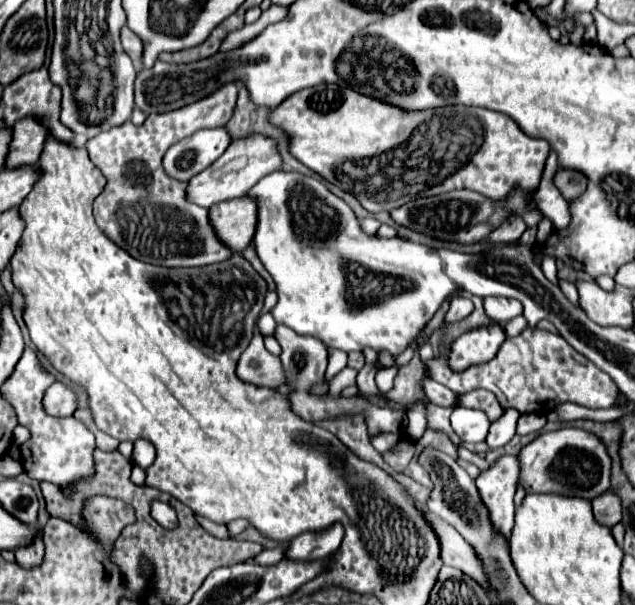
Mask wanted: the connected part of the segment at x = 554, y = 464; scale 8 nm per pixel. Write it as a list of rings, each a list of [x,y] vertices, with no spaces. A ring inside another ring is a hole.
[[[565,427],[541,433],[517,455],[521,459],[521,481],[527,493],[559,493],[583,499],[595,499],[611,485],[611,457],[605,443],[583,429]]]

